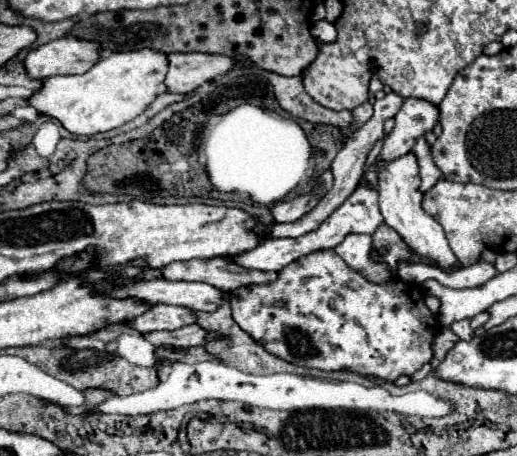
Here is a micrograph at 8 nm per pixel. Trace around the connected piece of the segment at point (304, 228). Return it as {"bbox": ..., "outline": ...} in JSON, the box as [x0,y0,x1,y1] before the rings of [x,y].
{"bbox":[252,93,404,239],"outline":[[[388,93],[384,99],[378,99],[378,101],[374,103],[374,115],[370,117],[370,121],[366,121],[360,129],[356,129],[350,137],[344,139],[344,143],[342,143],[336,159],[332,161],[334,187],[320,199],[320,203],[318,203],[312,211],[308,211],[304,217],[300,217],[298,221],[292,221],[292,223],[274,223],[272,227],[266,227],[264,223],[256,223],[256,225],[252,227],[252,233],[256,233],[258,237],[264,237],[264,239],[278,239],[278,237],[300,237],[300,235],[304,235],[304,233],[316,231],[316,229],[326,221],[326,217],[328,217],[334,209],[338,209],[338,207],[352,195],[352,191],[358,187],[358,181],[360,181],[360,177],[362,177],[362,173],[364,173],[364,163],[366,163],[368,153],[372,151],[374,143],[384,137],[384,121],[390,119],[390,117],[394,117],[394,115],[398,113],[398,109],[402,107],[402,101],[404,101],[404,99],[402,99],[398,93]]]}

